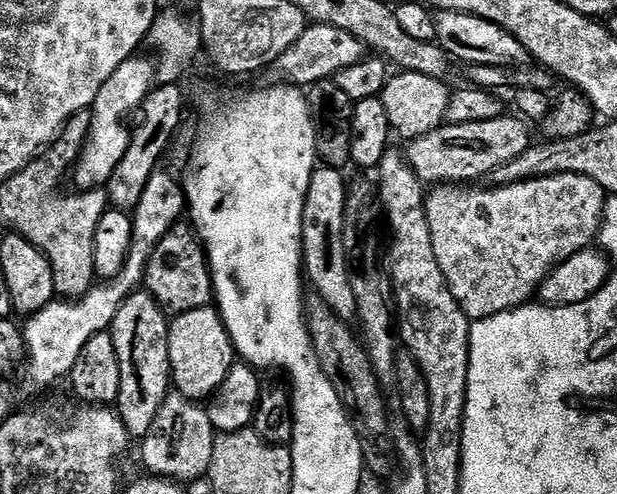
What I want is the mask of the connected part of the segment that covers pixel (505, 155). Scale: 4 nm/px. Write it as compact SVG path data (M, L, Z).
M505 113L497 119L473 123L449 122L409 142L406 147L408 163L417 177L428 185L476 181L479 175L491 176L499 167L514 161L514 157L522 157L522 153L533 146L533 124L524 117L513 115Z

